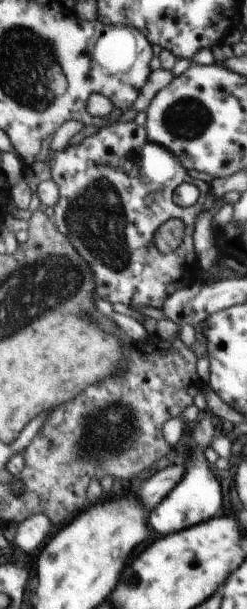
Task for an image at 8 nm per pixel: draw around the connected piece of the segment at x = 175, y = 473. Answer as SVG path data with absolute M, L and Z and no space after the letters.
M182 465L167 466L160 471L156 471L138 488L137 493L140 501L148 509L152 509L182 479L184 472L185 467L182 467Z

